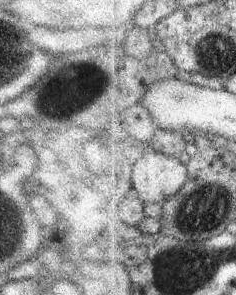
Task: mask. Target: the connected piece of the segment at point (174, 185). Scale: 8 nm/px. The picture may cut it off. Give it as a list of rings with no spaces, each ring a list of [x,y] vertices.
[[[149,147],[132,174],[134,193],[146,205],[164,203],[181,192],[189,177],[189,167],[181,159]]]

